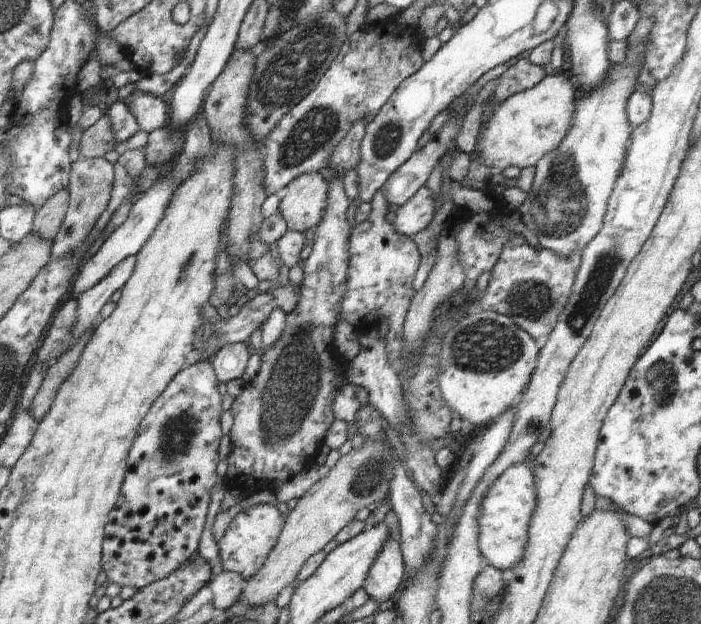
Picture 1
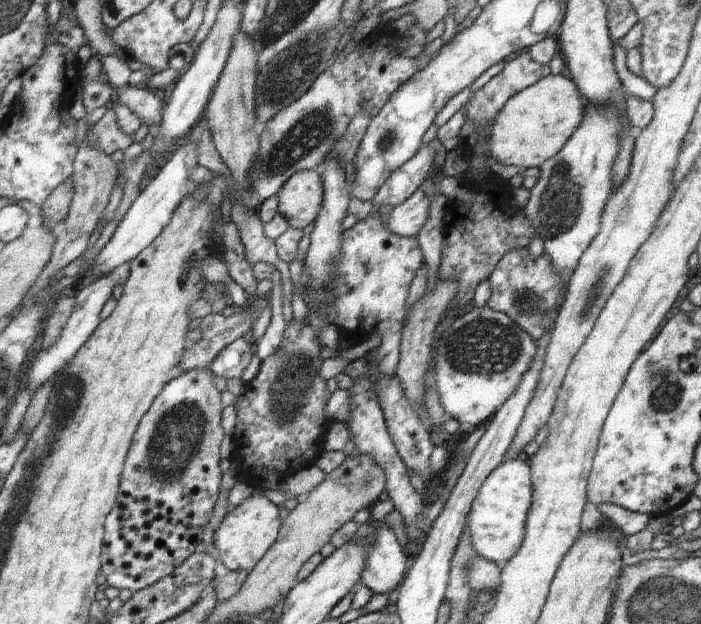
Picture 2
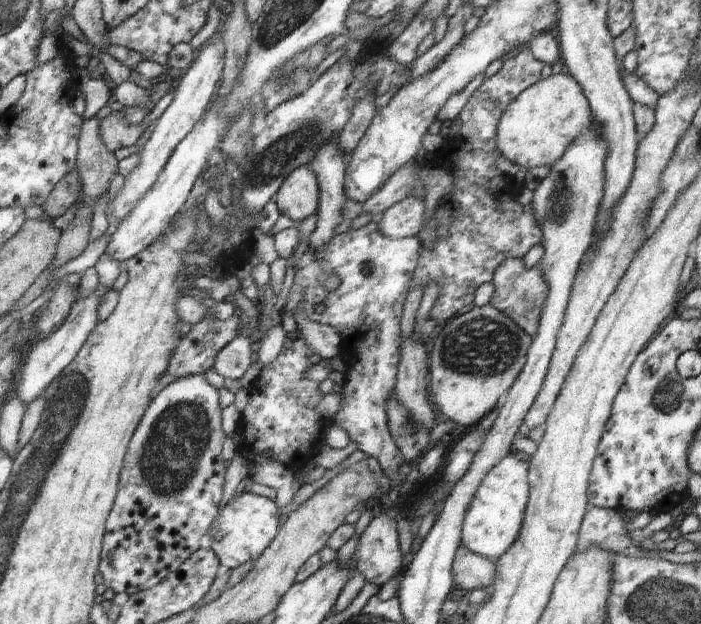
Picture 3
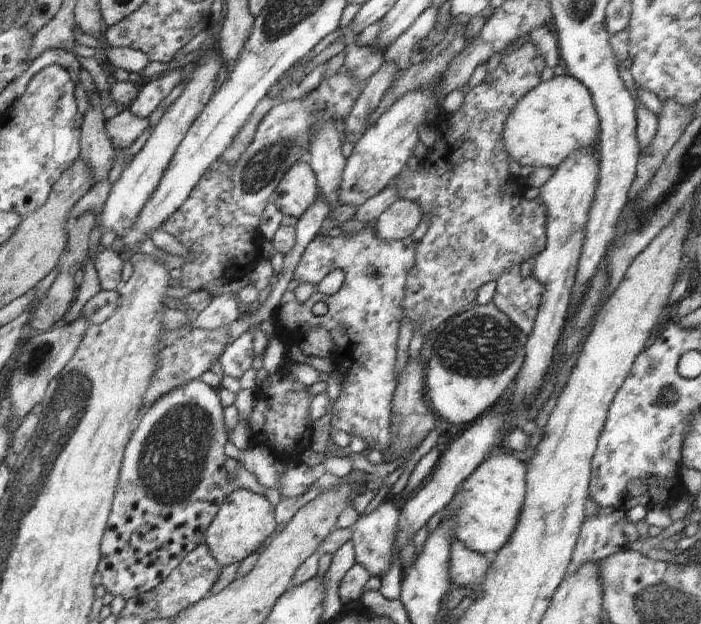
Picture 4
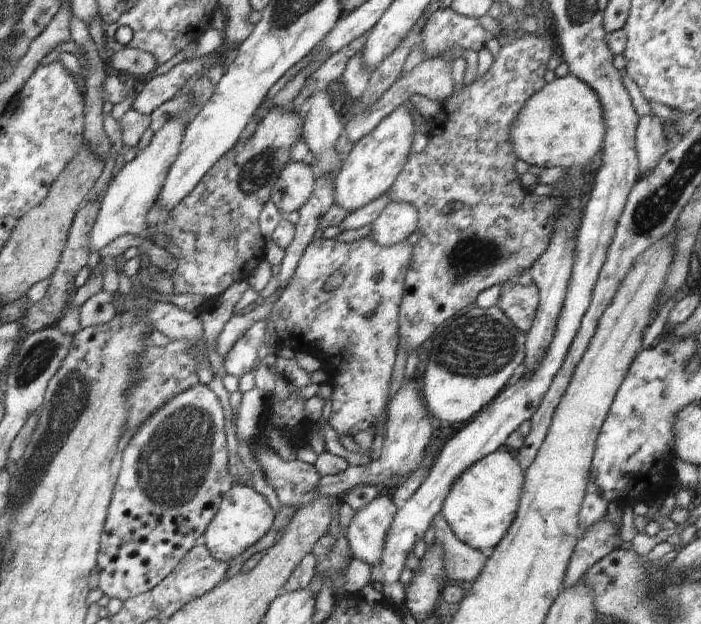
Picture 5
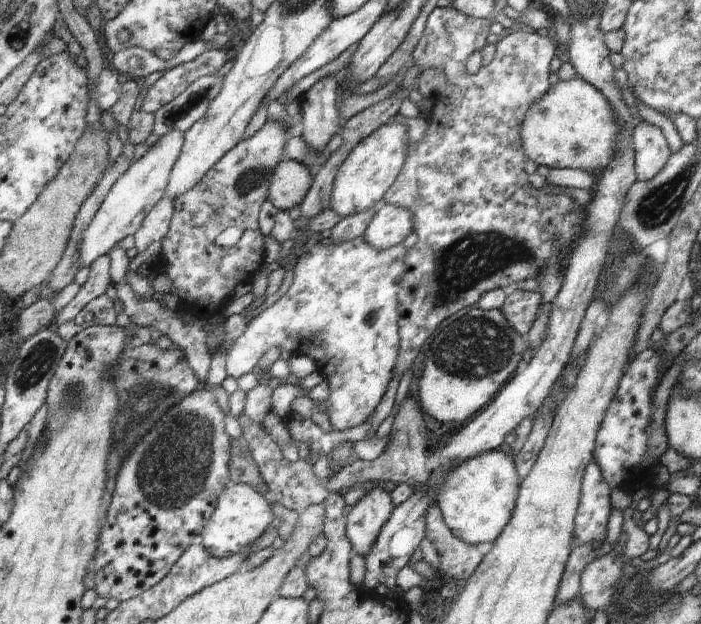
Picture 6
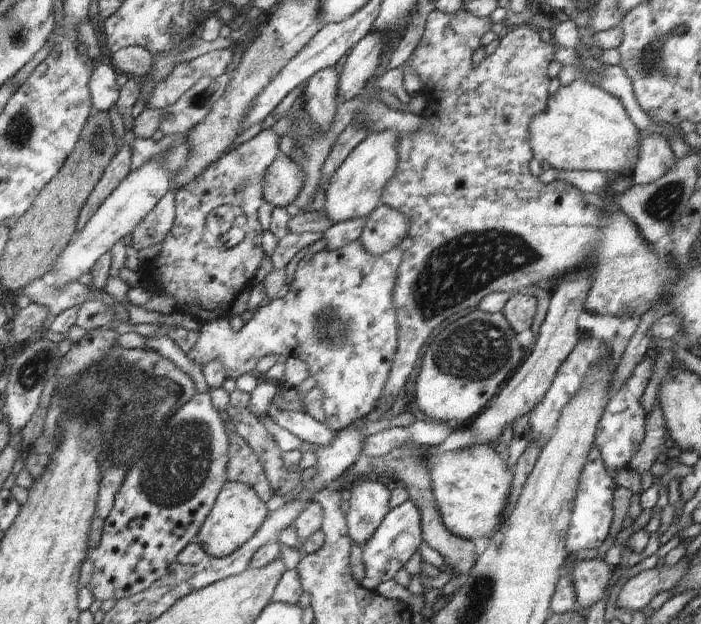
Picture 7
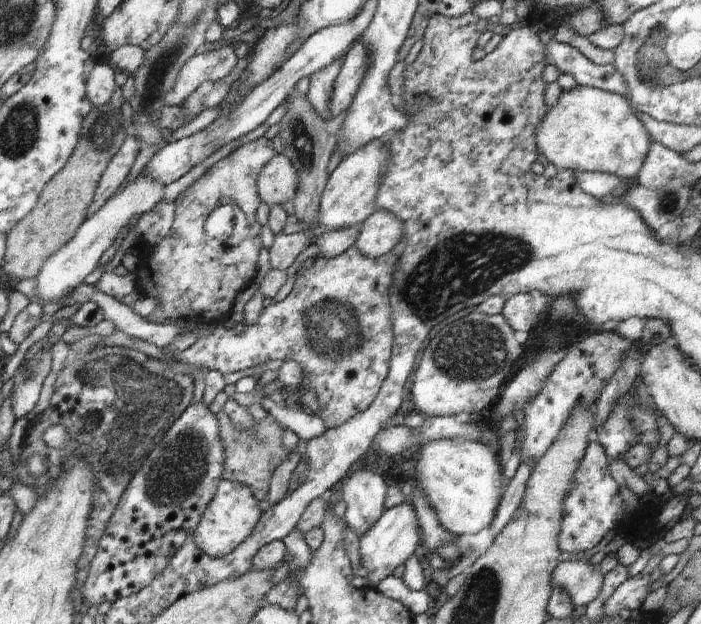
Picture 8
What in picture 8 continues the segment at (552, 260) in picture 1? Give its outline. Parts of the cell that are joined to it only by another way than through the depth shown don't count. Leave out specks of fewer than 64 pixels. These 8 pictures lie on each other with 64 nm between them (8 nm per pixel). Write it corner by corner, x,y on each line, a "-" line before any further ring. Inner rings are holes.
516,293
509,295
501,314
508,321
513,331
529,332
537,322
537,315
532,308
534,294

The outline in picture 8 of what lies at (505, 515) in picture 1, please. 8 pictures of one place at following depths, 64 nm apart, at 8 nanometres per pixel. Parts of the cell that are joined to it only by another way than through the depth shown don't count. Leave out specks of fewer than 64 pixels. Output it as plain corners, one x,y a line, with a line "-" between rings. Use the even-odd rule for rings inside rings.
450,439
428,441
428,444
414,452
413,459
416,463
416,480
426,494
428,504
436,512
440,524
454,535
464,538
465,535
477,534
484,528
490,528
496,516
496,508
500,504
502,492
507,487
502,464
498,461
496,453
484,442
458,442
451,444

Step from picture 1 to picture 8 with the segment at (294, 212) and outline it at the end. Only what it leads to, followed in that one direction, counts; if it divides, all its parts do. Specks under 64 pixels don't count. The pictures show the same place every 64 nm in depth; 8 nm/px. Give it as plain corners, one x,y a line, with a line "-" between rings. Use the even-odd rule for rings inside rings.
276,153
274,158
260,170
256,188
261,202
267,205
281,205
296,196
298,174
296,168
283,153

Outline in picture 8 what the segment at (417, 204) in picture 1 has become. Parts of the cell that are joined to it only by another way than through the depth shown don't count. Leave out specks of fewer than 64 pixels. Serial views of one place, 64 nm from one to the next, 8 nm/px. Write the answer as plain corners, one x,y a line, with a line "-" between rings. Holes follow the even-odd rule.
377,209
360,225
353,246
366,258
380,258
401,241
403,234
402,222
392,212

